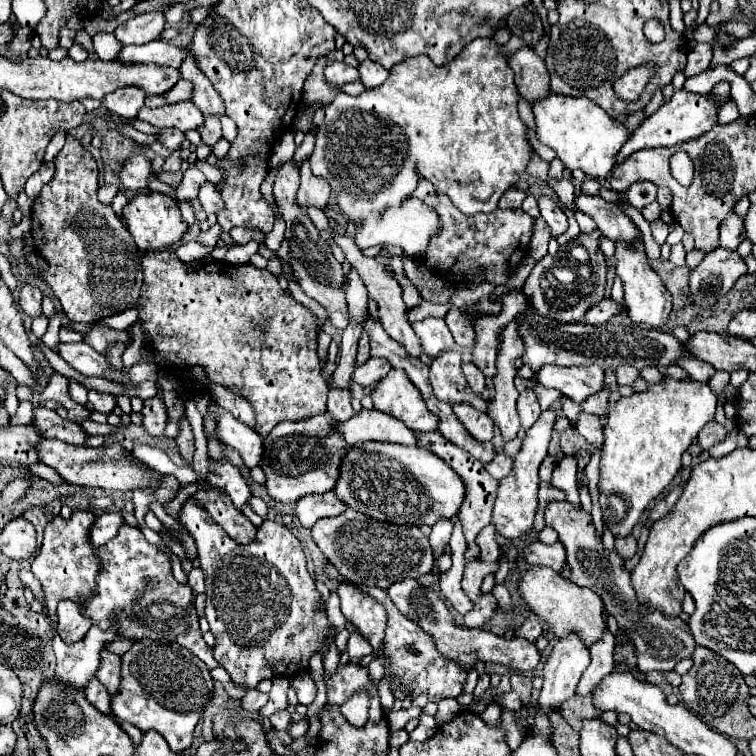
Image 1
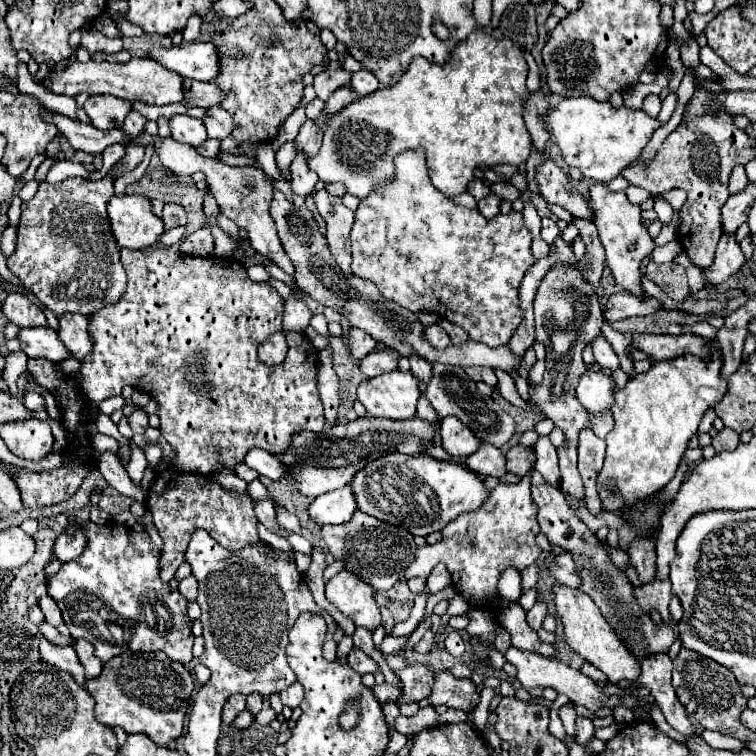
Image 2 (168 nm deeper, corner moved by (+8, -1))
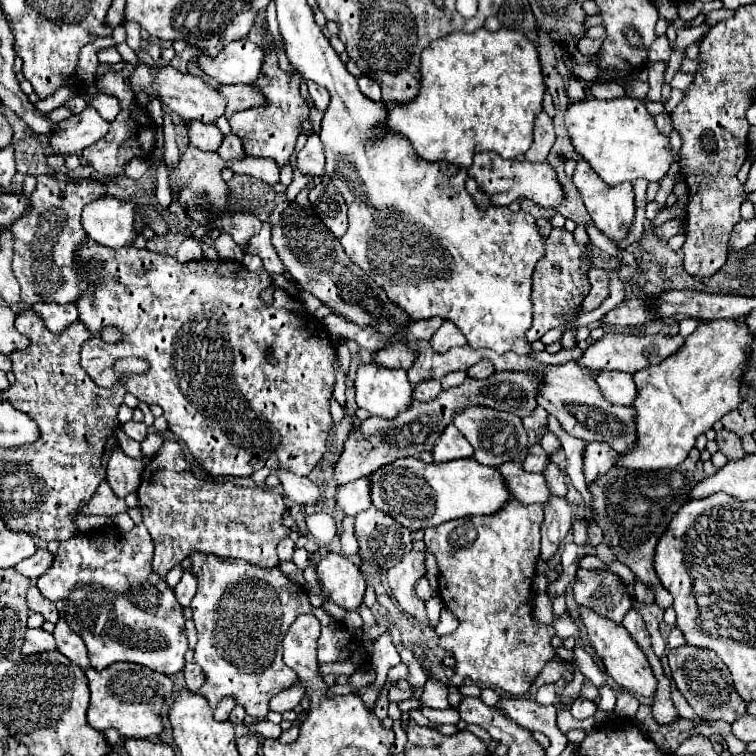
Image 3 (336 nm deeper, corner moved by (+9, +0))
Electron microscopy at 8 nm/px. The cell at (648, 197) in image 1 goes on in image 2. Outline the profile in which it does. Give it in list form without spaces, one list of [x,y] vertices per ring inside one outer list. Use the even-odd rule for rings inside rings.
[[[630,185],[630,187],[626,189],[626,195],[628,195],[628,199],[630,199],[632,203],[636,203],[636,205],[640,205],[640,203],[644,203],[646,199],[650,199],[650,197],[652,197],[646,189],[636,187],[636,185]]]

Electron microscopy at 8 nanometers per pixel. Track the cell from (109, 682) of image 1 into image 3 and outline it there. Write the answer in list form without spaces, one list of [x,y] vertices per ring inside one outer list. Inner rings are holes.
[[[59,620],[57,626],[55,626],[55,642],[57,642],[57,648],[61,654],[65,654],[71,662],[79,664],[81,670],[89,670],[91,664],[89,664],[89,656],[87,656],[87,646],[85,642],[81,640],[79,634],[75,634],[65,620]]]

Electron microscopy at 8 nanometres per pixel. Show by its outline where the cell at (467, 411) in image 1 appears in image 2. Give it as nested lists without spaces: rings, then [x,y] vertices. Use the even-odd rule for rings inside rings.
[[[456,417],[442,419],[440,437],[442,437],[444,451],[452,457],[468,457],[480,445],[480,441],[474,437],[474,433],[468,427],[464,427]]]

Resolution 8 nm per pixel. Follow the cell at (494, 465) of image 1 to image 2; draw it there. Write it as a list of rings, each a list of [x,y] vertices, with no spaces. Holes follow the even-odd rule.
[[[516,445],[512,447],[508,453],[506,453],[506,469],[518,477],[524,477],[532,471],[534,463],[536,463],[536,455],[530,447],[522,447],[522,445]]]

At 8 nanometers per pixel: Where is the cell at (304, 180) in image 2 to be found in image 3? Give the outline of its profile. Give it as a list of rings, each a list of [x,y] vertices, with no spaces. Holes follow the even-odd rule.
[[[311,134],[305,148],[297,154],[297,168],[301,174],[323,176],[325,172],[325,154],[317,134]]]

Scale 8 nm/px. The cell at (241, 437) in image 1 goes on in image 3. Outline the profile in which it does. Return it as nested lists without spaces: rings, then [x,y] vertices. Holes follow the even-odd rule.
[[[277,468],[277,476],[281,480],[281,486],[283,486],[285,496],[289,500],[293,500],[295,504],[313,506],[323,496],[323,492],[307,476],[297,476],[295,472],[291,472],[287,468],[285,470]]]

